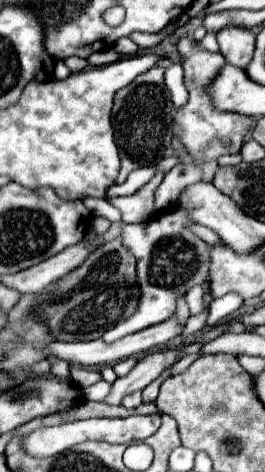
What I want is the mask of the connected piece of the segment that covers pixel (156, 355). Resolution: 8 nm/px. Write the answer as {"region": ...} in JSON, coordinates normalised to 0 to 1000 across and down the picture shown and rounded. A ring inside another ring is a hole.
{"region":[[[585,742],[562,746],[547,758],[532,758],[517,767],[517,775],[464,801],[442,801],[419,814],[419,831],[411,839],[389,847],[404,856],[457,856],[464,839],[509,831],[509,826],[540,826],[562,809],[577,809],[623,780],[638,780],[645,771],[660,771],[660,746],[668,742]]]}

